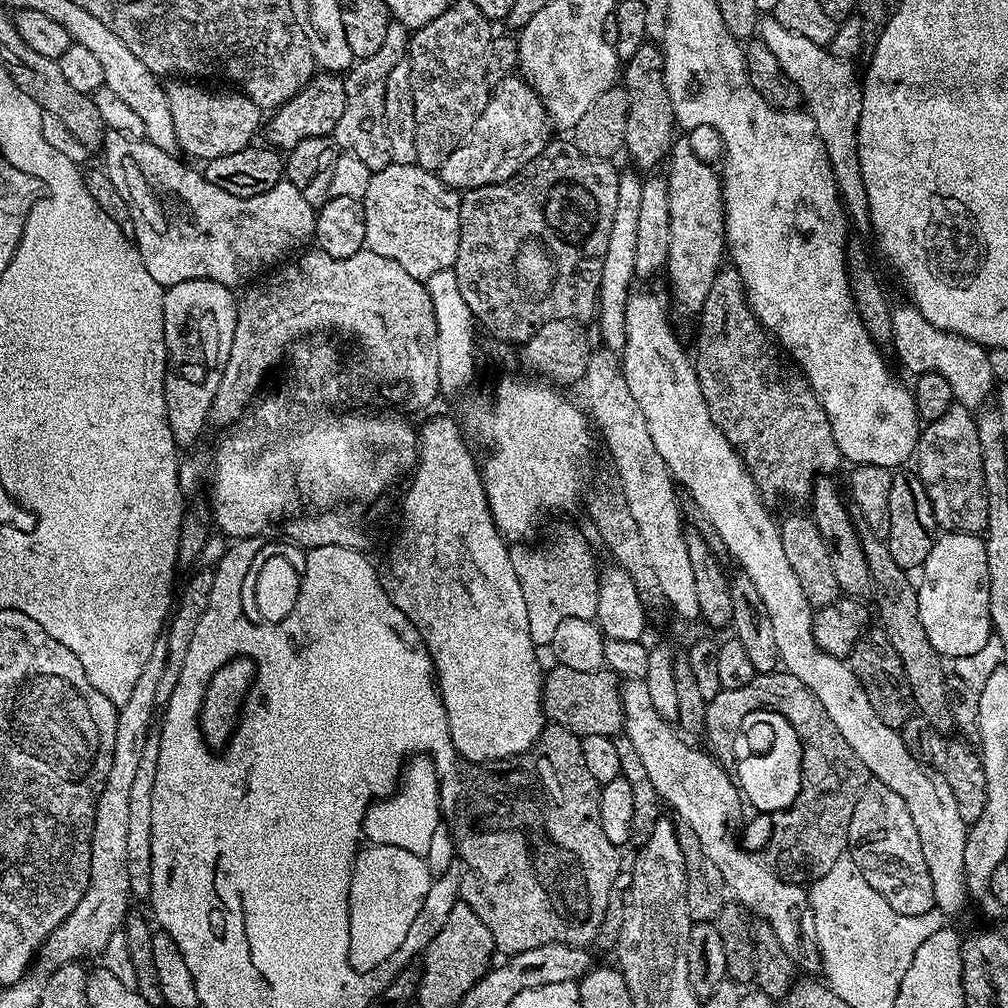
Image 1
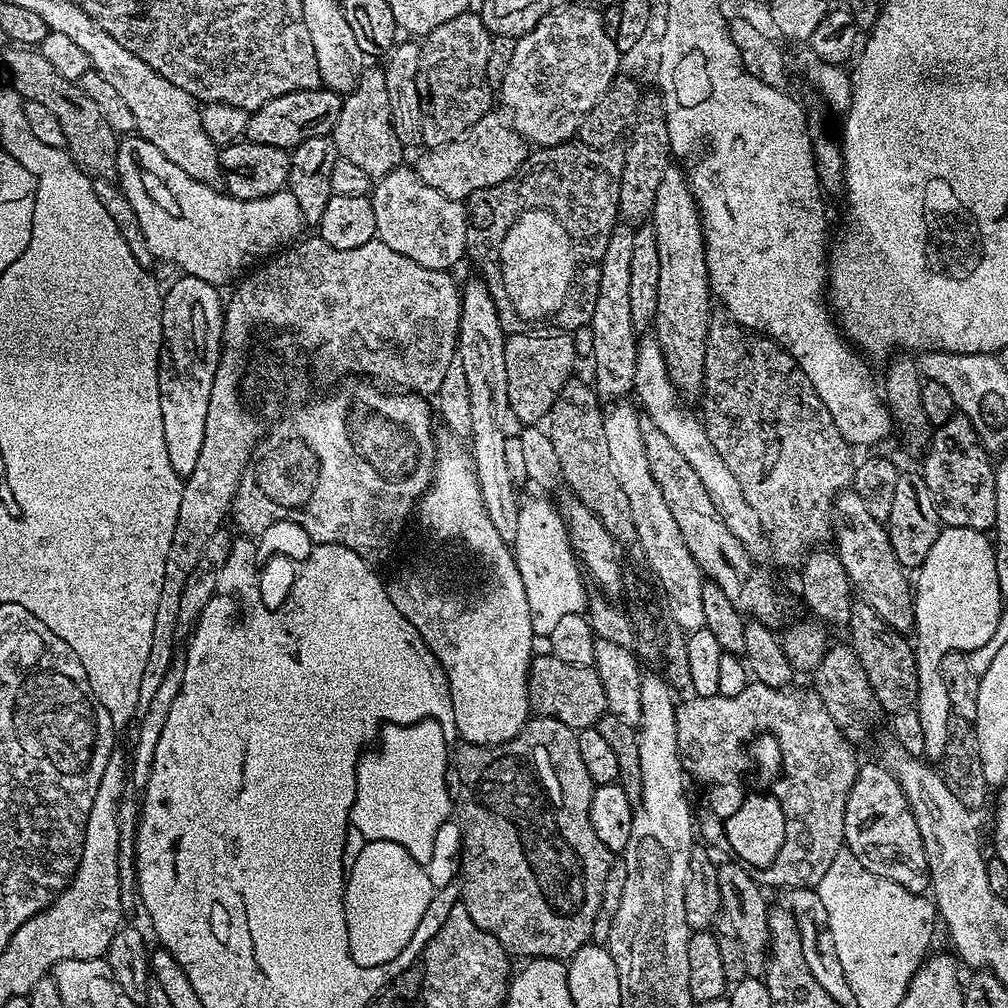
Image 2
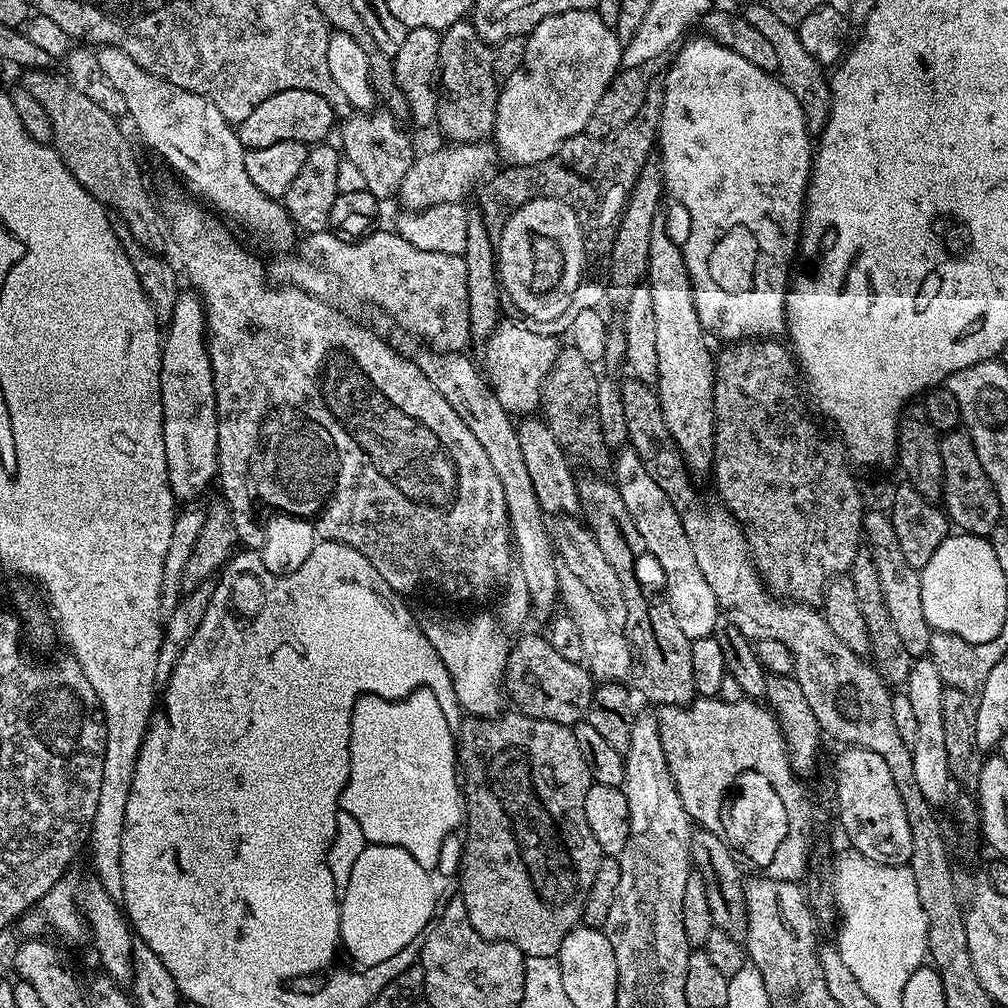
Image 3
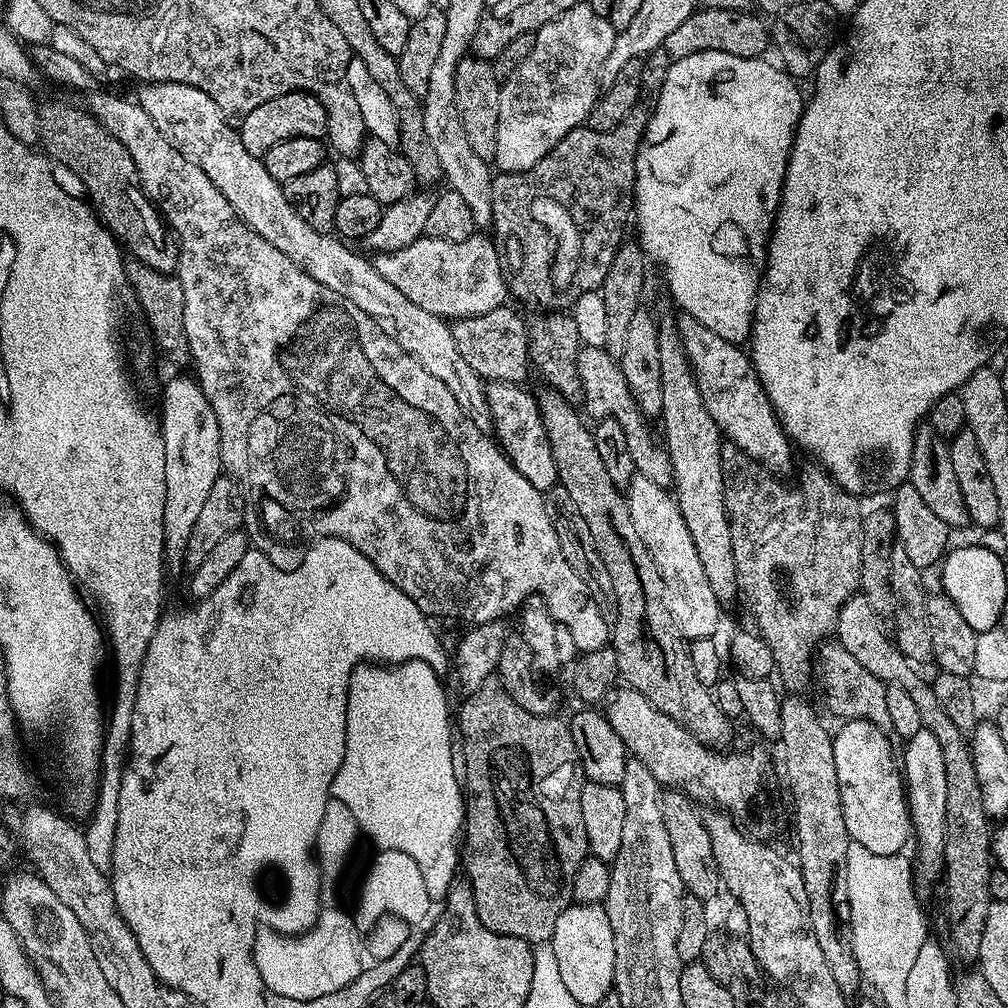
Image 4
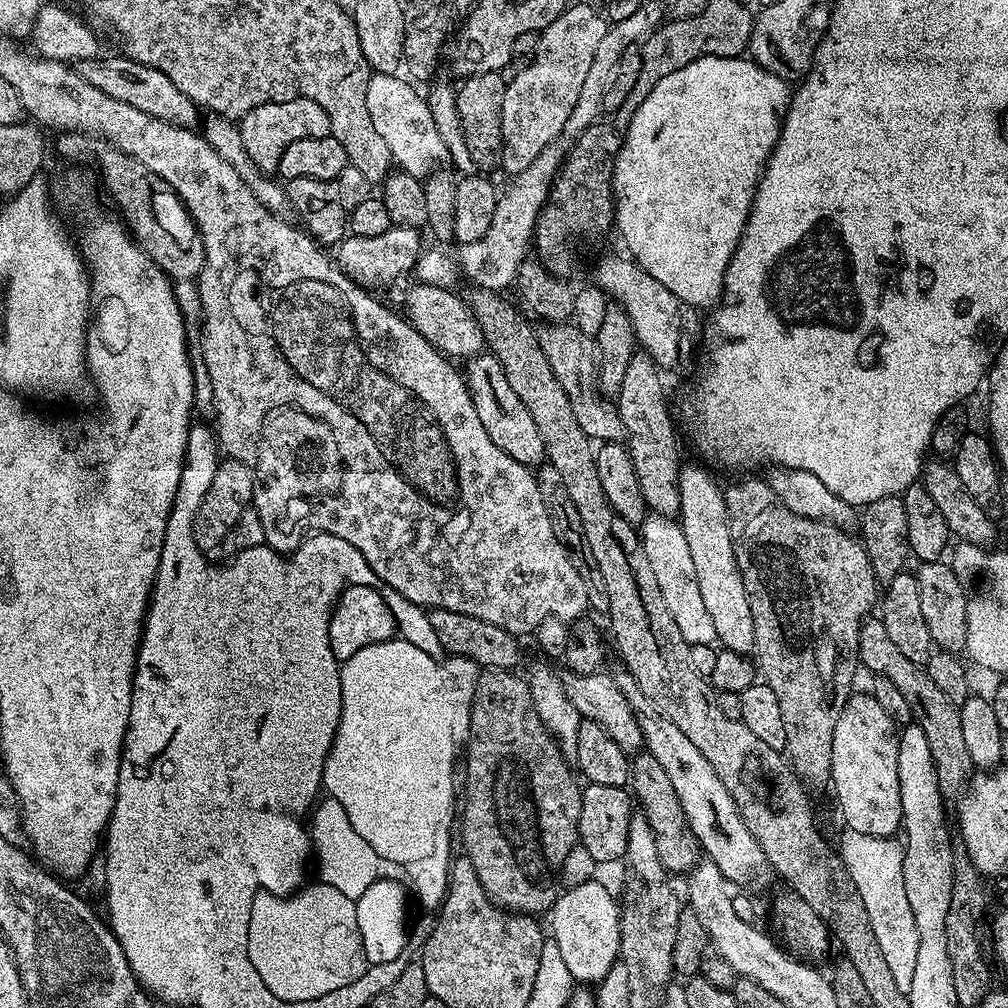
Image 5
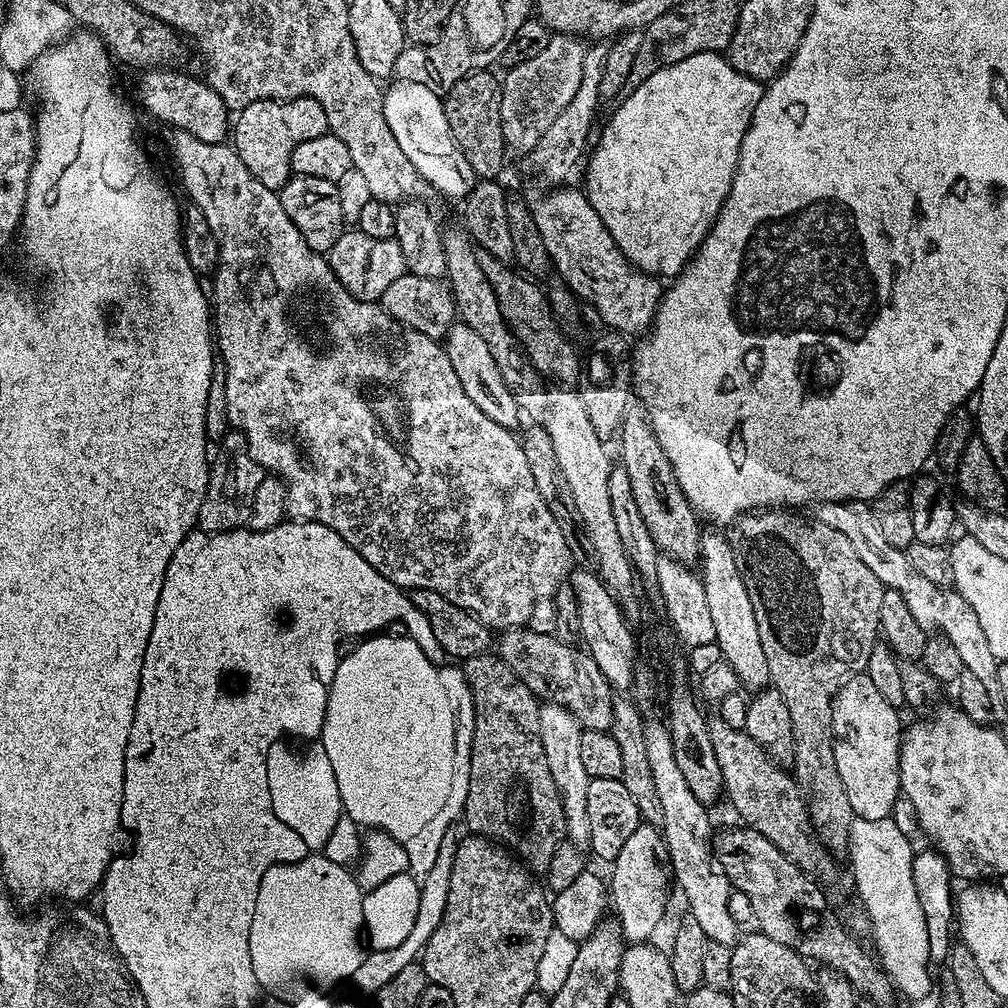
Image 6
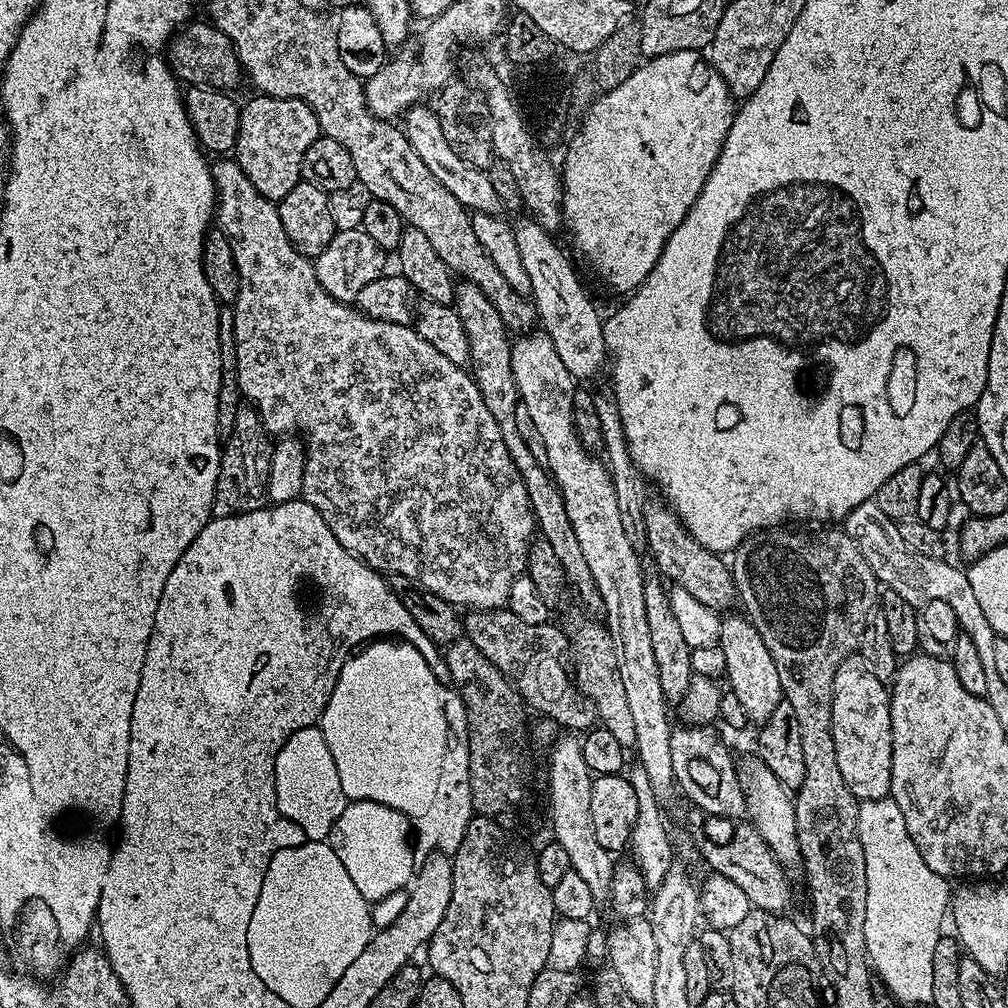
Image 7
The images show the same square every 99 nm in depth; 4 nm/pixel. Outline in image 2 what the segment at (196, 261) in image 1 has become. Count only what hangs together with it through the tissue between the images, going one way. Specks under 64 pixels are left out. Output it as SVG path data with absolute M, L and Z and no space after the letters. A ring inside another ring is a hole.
M139 134L129 135L117 143L115 179L137 214L147 245L155 259L160 262L165 260L166 263L181 268L179 271L183 275L202 278L202 282L207 284L231 285L253 266L291 245L301 235L300 228L304 224L302 210L298 210L298 201L292 192L281 190L261 200L240 200L236 196L225 194L219 187L190 178L186 170L174 166L174 162L170 162L170 158L166 158L166 154L158 150L158 146Z

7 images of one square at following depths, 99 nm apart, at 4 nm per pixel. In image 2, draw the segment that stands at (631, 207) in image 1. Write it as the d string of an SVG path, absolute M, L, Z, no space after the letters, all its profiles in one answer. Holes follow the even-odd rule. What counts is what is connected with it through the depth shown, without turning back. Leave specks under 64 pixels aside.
M617 223L599 263L598 302L594 302L591 323L594 348L590 364L596 367L596 394L604 402L623 401L627 397L624 395L629 395L634 386L634 370L638 364L638 333L630 318L630 261L633 246L633 229L626 223Z

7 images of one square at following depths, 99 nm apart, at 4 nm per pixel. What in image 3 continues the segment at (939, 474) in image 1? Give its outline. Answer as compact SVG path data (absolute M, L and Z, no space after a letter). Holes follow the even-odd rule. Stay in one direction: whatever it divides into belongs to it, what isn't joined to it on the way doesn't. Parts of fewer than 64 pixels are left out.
M967 430L945 432L940 437L940 448L943 511L955 527L957 524L962 531L969 532L972 536L987 538L1002 524L998 494L994 494L994 486L990 486L990 478L986 478L986 470L982 470L982 462L978 462L978 453L974 450L974 442L970 434Z

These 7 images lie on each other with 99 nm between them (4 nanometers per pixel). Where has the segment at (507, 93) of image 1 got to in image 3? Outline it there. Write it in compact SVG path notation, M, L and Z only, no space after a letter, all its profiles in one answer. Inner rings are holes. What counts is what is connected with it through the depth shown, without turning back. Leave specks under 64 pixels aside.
M492 142L452 144L447 147L430 150L422 155L419 153L413 159L406 178L402 178L398 193L398 200L405 204L405 209L419 210L435 204L461 203L465 199L463 196L493 171L492 163L498 160L498 149Z

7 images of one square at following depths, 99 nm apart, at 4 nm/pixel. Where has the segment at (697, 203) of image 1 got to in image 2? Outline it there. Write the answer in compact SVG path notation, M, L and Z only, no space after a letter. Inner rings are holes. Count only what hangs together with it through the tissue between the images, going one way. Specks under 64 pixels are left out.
M671 166L659 183L657 200L653 204L650 226L658 242L658 310L654 325L654 338L659 342L664 361L670 374L670 382L681 397L699 397L704 391L704 363L706 362L706 334L713 319L712 287L708 285L706 254L704 253L704 227L700 225L700 208L692 196L685 169Z

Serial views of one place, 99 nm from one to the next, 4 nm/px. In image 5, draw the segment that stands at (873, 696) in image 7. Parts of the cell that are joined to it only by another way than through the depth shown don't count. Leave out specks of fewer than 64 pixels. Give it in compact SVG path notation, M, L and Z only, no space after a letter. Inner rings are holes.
M867 691L849 695L846 706L838 718L838 726L834 726L834 746L832 747L832 779L831 787L836 787L836 800L840 803L840 812L844 815L844 824L849 828L858 830L858 834L870 834L871 836L895 837L901 831L904 819L902 818L902 790L898 790L898 746L900 738L898 735L898 725L895 720L882 710L882 706Z

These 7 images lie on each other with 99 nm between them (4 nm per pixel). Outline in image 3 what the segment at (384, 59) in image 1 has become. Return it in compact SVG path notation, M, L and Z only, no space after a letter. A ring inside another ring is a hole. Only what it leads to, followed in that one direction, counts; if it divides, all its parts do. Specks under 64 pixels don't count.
M360 110L349 115L343 121L344 129L340 132L339 147L343 159L354 162L366 181L366 190L374 194L377 202L384 202L397 195L402 186L402 178L406 178L414 159L412 144L403 132L395 116L387 110Z

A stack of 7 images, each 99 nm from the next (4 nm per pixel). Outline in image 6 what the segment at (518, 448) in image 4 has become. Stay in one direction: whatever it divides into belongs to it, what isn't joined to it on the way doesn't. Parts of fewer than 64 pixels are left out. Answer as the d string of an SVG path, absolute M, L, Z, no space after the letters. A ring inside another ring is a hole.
M456 322L443 337L442 347L450 358L450 366L454 366L454 374L458 374L458 382L462 382L462 390L466 390L466 398L470 398L470 402L474 402L474 406L478 406L486 418L494 418L498 426L519 429L522 405L516 401L517 393L506 386L502 370L498 370L498 362L494 362L486 341L475 330L470 330L470 326Z

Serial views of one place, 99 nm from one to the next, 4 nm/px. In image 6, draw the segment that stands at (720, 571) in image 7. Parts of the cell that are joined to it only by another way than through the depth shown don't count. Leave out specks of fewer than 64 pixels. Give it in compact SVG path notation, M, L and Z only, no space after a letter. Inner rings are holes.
M628 410L625 413L618 436L620 434L620 456L624 459L621 460L622 467L630 477L630 487L638 511L642 513L642 519L650 529L650 538L654 538L656 547L663 555L679 564L695 565L700 560L701 521L690 506L686 494L682 494L682 486L678 486L674 466L670 466L670 458L666 458L666 450L662 450L662 445L654 434L652 421L647 415L637 412Z

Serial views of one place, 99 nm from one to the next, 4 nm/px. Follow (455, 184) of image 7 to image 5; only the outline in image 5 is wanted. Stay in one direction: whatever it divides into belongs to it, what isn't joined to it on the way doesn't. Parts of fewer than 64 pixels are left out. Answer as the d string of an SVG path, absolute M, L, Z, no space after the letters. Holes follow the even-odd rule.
M391 72L369 75L366 86L366 110L370 110L370 122L374 122L374 130L378 130L378 135L386 141L386 146L390 146L395 167L423 179L449 159L446 143L438 134L427 99L421 94L419 96L407 79L404 81L399 80L400 78Z

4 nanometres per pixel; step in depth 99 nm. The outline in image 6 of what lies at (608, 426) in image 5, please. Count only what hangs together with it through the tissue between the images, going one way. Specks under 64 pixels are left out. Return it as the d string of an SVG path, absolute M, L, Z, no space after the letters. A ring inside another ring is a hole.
M481 251L478 257L482 270L498 298L502 318L506 318L506 322L512 328L512 332L524 350L524 355L532 361L536 371L541 374L548 371L554 379L560 380L556 382L564 386L572 386L579 376L581 379L582 356L580 360L575 346L568 341L567 334L560 329L560 324L556 321L557 313L549 304L549 297L546 295L545 289L540 289L536 285L539 283L533 282L527 275L521 274L515 267L494 258L488 252Z

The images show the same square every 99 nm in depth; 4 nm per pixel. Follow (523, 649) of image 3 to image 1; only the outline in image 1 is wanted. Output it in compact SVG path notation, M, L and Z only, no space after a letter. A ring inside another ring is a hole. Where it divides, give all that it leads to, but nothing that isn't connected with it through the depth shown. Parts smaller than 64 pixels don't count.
M556 664L544 672L542 706L551 723L569 728L577 736L602 734L617 737L624 731L624 711L620 697L621 681L616 673L607 670L570 670L570 666Z

